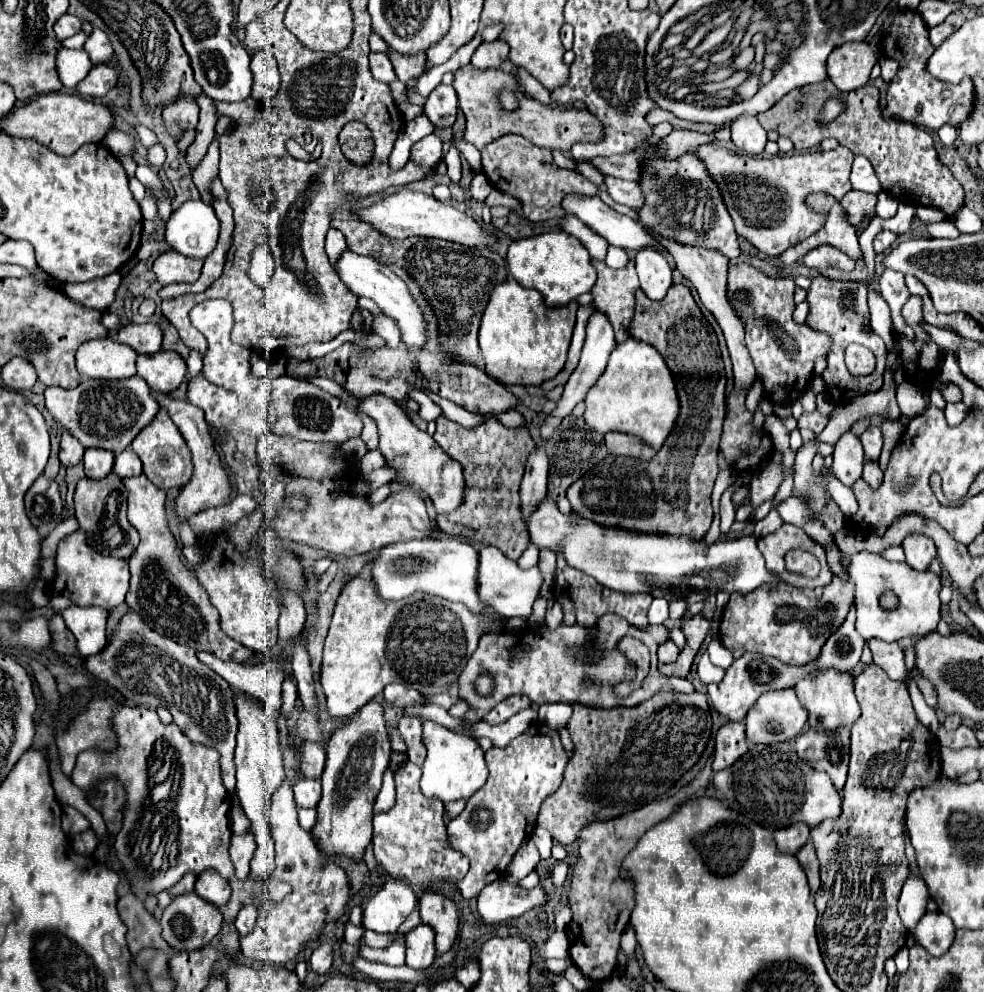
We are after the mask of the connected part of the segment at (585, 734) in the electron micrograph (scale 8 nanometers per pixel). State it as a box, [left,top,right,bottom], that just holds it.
[536,692,712,846]

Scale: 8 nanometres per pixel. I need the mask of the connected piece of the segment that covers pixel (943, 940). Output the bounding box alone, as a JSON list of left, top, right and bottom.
[912,912,956,956]

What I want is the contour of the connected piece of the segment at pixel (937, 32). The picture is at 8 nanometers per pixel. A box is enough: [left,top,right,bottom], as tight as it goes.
[930,22,954,46]

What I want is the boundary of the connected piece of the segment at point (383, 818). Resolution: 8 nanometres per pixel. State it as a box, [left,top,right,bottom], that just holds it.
[372,764,468,886]

